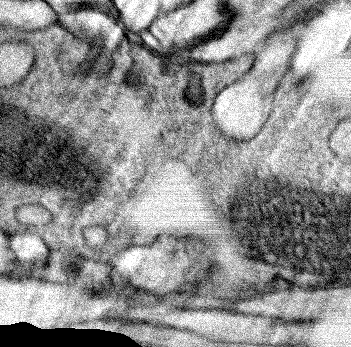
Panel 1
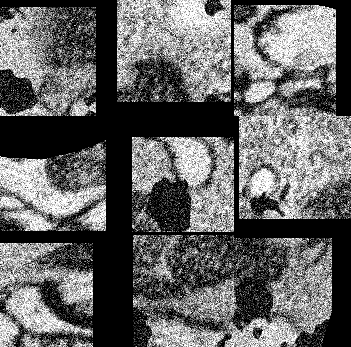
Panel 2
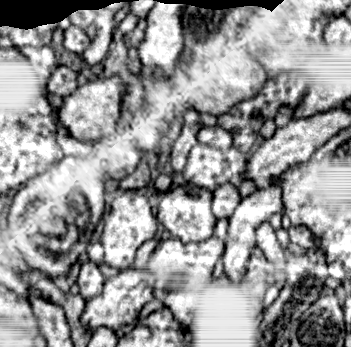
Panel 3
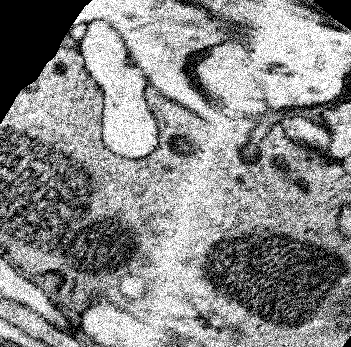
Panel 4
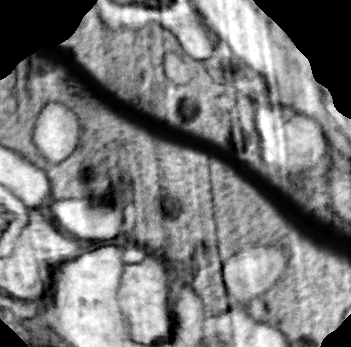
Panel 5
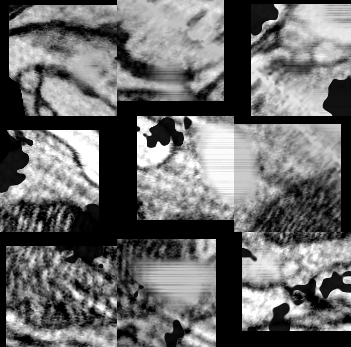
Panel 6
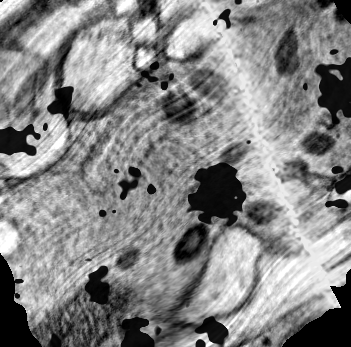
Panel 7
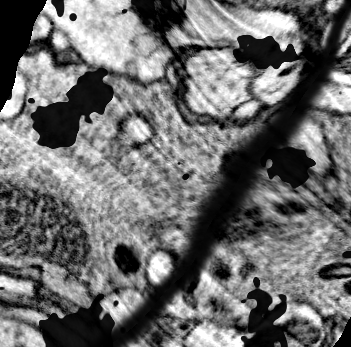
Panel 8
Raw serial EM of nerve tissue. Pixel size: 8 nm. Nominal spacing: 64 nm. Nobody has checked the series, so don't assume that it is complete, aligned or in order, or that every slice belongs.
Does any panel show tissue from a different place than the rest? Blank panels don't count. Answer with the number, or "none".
3

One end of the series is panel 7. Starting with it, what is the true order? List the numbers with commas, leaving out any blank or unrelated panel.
7, 8, 5, 1, 4, 6, 2

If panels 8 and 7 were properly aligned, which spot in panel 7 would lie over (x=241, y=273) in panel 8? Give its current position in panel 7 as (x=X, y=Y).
(x=331, y=131)

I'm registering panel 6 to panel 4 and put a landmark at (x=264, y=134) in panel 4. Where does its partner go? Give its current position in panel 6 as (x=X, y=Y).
(x=266, y=101)

